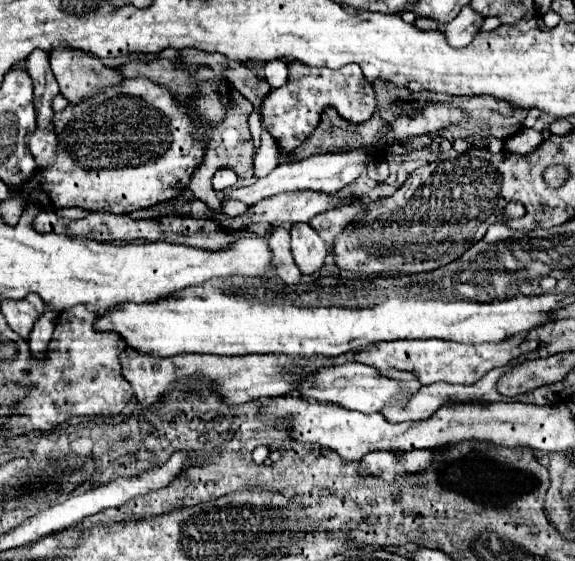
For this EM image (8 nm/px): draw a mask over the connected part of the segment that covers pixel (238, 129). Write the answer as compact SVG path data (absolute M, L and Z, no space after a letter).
M221 82L219 84L221 88L221 102L225 104L227 108L227 116L225 120L213 128L205 138L209 140L209 148L205 150L205 158L201 162L201 166L195 170L191 182L189 182L189 188L193 190L193 194L205 202L210 209L221 213L221 200L217 196L217 192L212 187L213 174L219 170L219 168L233 168L237 172L237 176L243 176L243 178L251 178L253 176L253 136L249 132L249 124L247 124L247 118L249 114L253 112L253 106L247 98L243 98L231 84L225 84Z

